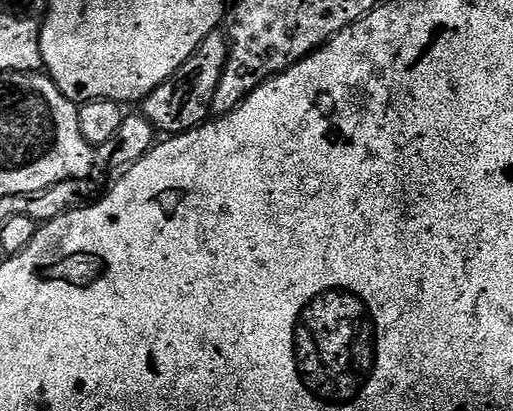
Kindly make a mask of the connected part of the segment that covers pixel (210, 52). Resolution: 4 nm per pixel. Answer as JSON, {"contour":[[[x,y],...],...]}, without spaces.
{"contour":[[[215,31],[207,35],[194,52],[182,64],[169,81],[160,83],[156,91],[152,91],[140,102],[140,112],[147,117],[155,130],[162,135],[187,133],[198,125],[205,125],[211,120],[212,95],[216,95],[216,87],[220,83],[220,75],[224,75],[226,60],[230,54],[228,37],[225,32]]]}

